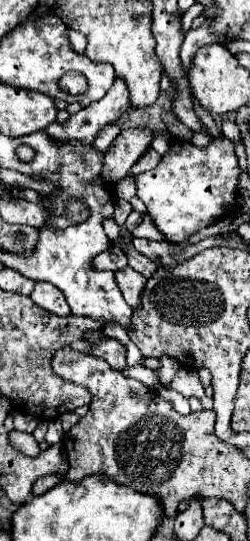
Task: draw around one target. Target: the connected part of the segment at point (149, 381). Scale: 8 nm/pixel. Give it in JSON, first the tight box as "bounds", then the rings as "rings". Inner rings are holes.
{"bounds":[121,365,161,391],"rings":[[[141,365],[126,366],[121,373],[127,375],[127,377],[139,380],[145,387],[149,387],[153,391],[161,385],[161,377],[157,375],[155,369],[149,369],[149,367],[141,367]]]}

